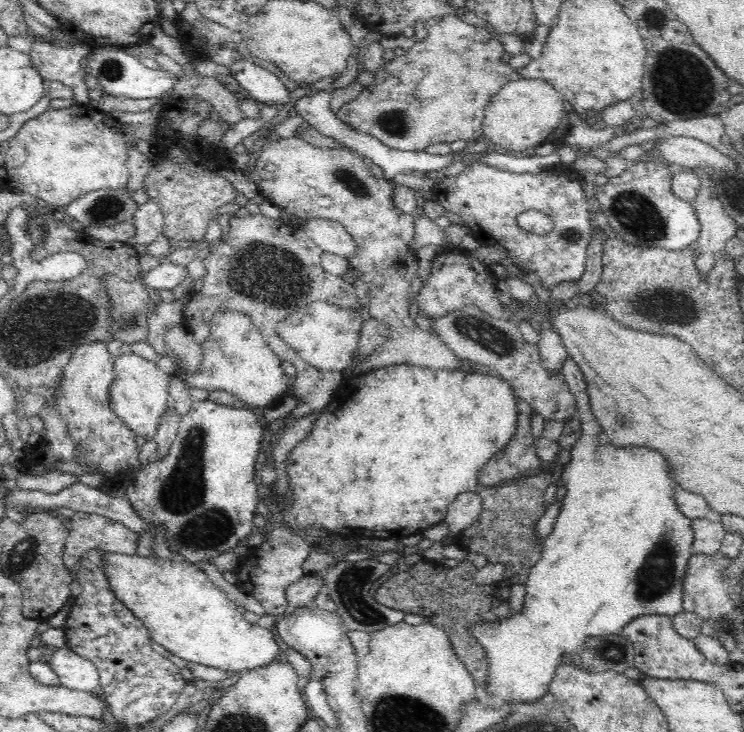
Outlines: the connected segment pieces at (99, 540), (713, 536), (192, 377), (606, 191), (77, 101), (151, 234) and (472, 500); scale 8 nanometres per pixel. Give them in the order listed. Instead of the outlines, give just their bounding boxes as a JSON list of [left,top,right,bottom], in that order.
[[64,512,137,573],[692,518,726,554],[185,311,292,407],[595,154,701,251],[29,38,92,106],[127,198,164,246],[443,491,483,536]]

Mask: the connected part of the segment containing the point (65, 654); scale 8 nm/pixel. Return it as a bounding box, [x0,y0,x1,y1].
[46,647,100,692]

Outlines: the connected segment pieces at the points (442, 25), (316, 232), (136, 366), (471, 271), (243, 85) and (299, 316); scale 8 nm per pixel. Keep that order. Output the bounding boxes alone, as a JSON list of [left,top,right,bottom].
[[336,14,521,152],[303,218,357,260],[109,352,169,441],[415,247,505,319],[230,59,291,107],[277,301,362,375]]

